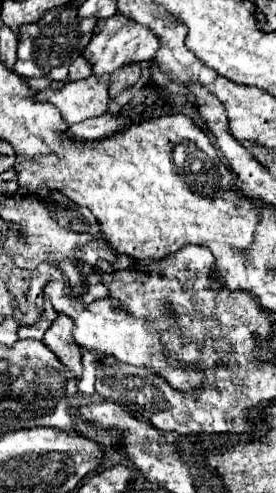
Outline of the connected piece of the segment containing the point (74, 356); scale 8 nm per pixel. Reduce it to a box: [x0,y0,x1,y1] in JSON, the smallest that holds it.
[42,314,82,378]

